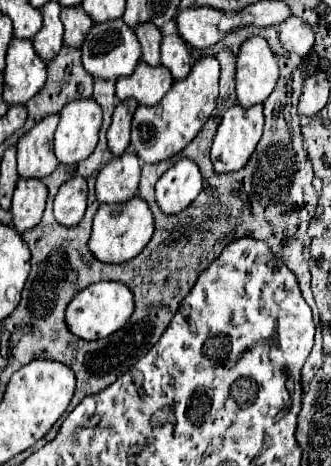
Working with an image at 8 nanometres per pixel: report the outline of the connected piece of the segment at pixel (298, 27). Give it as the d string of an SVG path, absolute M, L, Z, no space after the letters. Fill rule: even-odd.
M289 16L281 26L279 26L279 38L281 44L287 52L295 52L301 58L305 58L315 42L313 30L309 28L309 24L305 24L305 20L297 18L297 16Z

